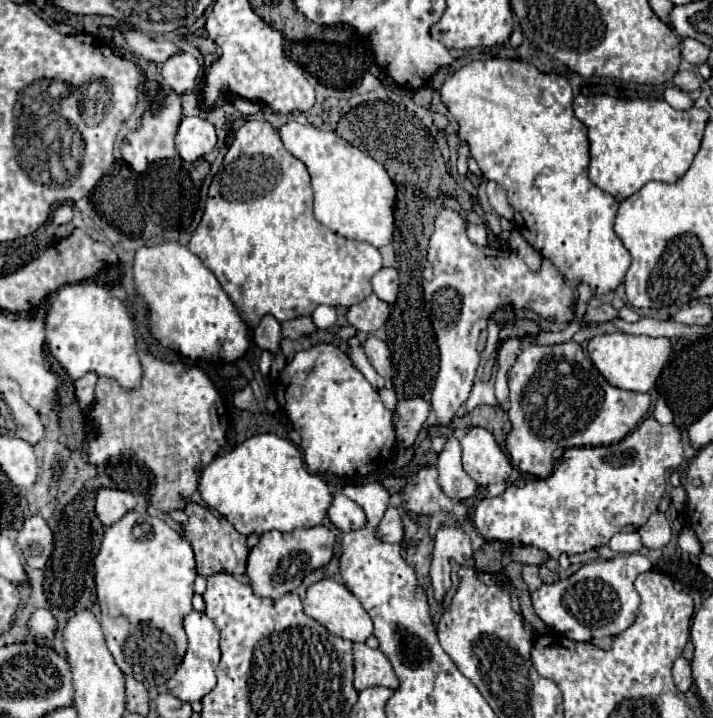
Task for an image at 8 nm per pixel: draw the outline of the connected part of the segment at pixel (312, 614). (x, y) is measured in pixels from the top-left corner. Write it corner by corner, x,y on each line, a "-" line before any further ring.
323,578
323,580
315,582
313,586
309,586
303,596
303,608
309,618
321,622
321,626
325,626
331,634
341,636
345,640
365,642
367,636
373,634
373,622
371,622
369,614
363,610
361,602
341,582

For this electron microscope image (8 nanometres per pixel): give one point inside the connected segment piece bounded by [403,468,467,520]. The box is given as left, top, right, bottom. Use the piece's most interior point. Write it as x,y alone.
426,497

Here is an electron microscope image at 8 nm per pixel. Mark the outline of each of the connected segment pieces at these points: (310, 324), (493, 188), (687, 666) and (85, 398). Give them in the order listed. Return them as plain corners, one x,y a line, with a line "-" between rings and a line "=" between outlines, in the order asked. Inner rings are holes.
311,316
295,318
295,320
281,324
281,338
299,340
303,336
311,336
311,332
315,332
315,322
311,320
=
487,182
487,196
489,196
491,208
493,208
499,216
505,216
507,220
513,220
513,208
511,208
509,202
507,202
505,190
503,190
497,182
=
679,656
675,662
673,662
673,678
675,678
675,684
681,692
687,692
693,684
691,680
691,662
683,656
=
93,372
85,374
83,378
79,378
75,382
75,396
77,396
77,402
79,402
81,410
85,410
91,404
95,384
97,384
97,374
93,374

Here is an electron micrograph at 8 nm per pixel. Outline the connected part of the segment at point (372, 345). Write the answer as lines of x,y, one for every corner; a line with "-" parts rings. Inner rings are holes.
369,336
365,342
365,354
373,368
377,370
377,374
381,374
383,378
391,378
391,354
383,340

